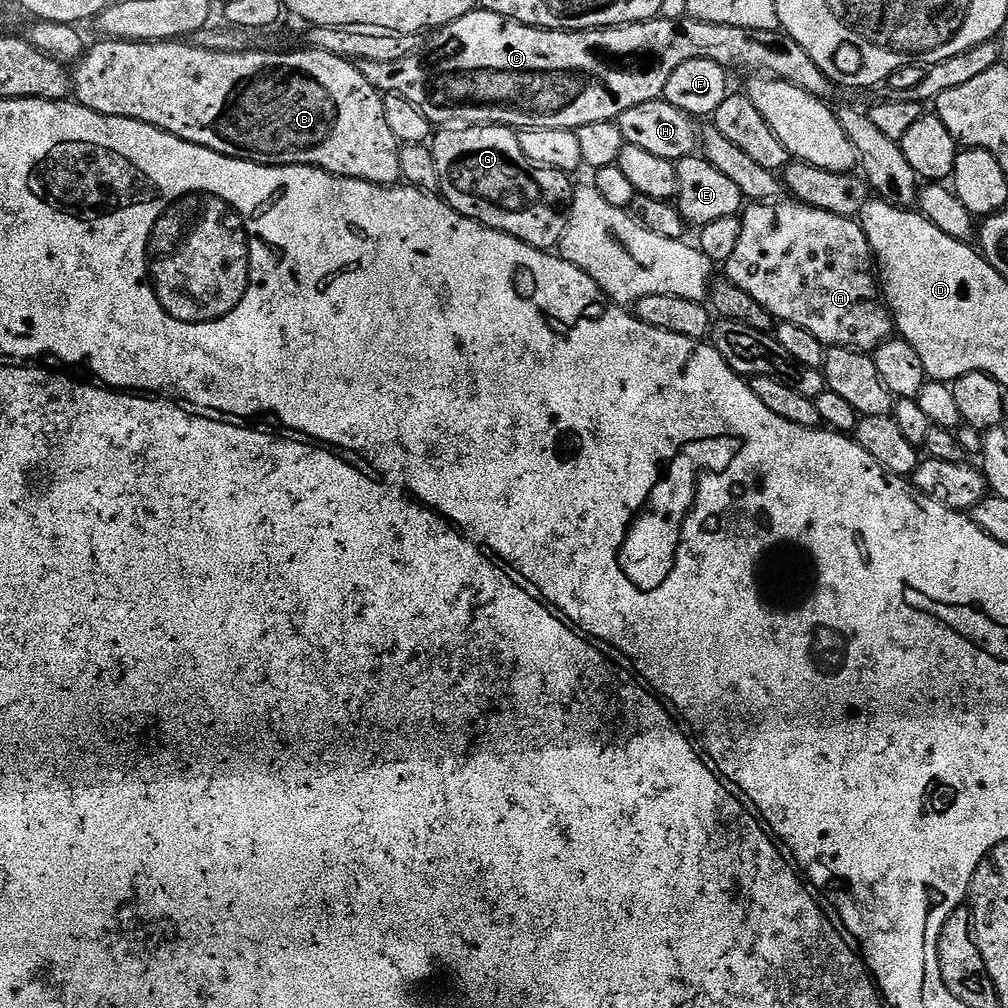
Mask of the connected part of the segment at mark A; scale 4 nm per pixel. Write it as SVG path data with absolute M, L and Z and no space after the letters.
M795 198L779 202L752 202L740 216L742 234L734 254L726 262L726 278L742 286L777 321L810 330L825 346L858 348L871 353L894 332L892 313L882 299L882 288L874 271L872 248L855 219L811 208Z

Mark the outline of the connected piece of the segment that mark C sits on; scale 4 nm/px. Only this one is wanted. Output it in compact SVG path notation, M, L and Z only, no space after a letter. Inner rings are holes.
M473 10L467 12L462 18L450 22L445 28L433 31L427 37L426 43L417 48L409 56L398 58L394 62L374 62L373 60L359 61L358 67L362 78L374 86L374 90L389 96L390 94L402 94L402 98L407 98L409 102L414 102L422 114L431 120L436 126L467 126L469 124L506 124L509 128L523 130L526 128L570 128L577 129L582 126L590 126L594 122L615 121L617 116L622 115L626 110L630 110L639 104L645 104L651 100L659 100L663 97L666 90L666 82L670 82L670 74L682 62L690 62L694 58L706 58L710 62L718 62L723 68L736 72L749 72L752 78L763 78L766 80L790 80L794 86L813 94L824 94L827 88L830 88L830 81L825 76L822 69L794 42L794 38L787 36L782 30L775 32L755 32L749 28L735 28L725 24L711 24L701 20L683 18L684 20L664 20L657 18L655 20L639 20L637 24L621 24L618 28L598 28L591 32L549 32L547 28L531 28L525 24L520 24L516 20L508 20L504 16L499 16L493 12L483 10Z

